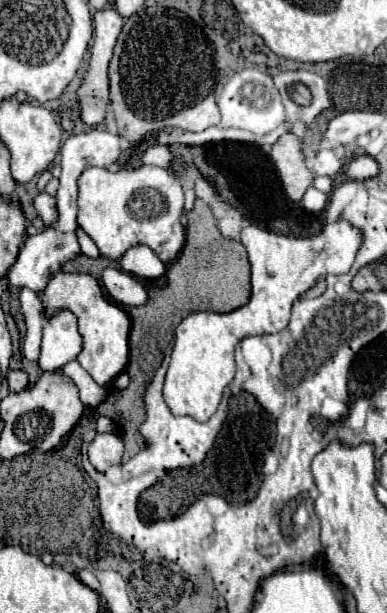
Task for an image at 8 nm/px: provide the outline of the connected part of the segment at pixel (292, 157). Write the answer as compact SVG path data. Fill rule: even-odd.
M285 134L271 150L271 158L281 176L283 188L293 202L299 202L305 190L313 184L313 174L305 166L301 152L301 140L295 134Z

